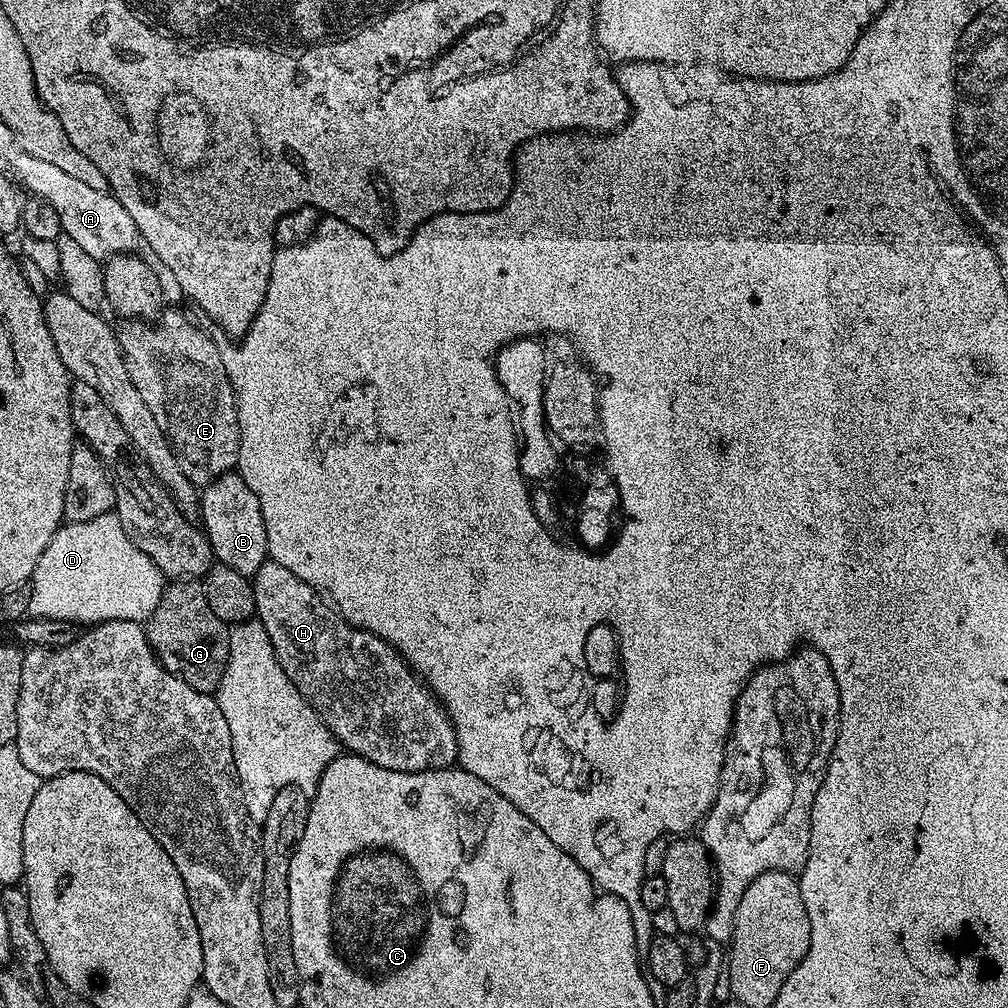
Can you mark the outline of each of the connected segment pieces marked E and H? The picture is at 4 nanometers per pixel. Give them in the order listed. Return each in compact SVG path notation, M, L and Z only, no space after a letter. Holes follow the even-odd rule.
M165 310L160 313L155 322L128 322L123 325L125 328L118 332L121 354L124 356L125 366L129 370L130 378L133 379L134 386L138 388L142 402L146 402L146 406L150 408L153 418L161 427L162 434L168 440L174 451L179 466L184 472L186 478L192 484L197 486L205 486L211 484L213 480L218 479L222 475L231 473L236 468L236 459L240 453L240 423L236 421L236 394L232 390L232 384L228 380L228 375L224 369L224 358L221 349L216 349L216 344L195 324L192 320L187 320L180 312L171 312Z
M271 558L251 577L251 584L256 603L255 619L266 630L270 646L280 659L286 678L290 678L292 685L311 704L320 721L351 755L366 758L386 770L403 772L451 768L457 763L456 731L445 706L436 699L430 688L412 680L407 668L393 656L391 649L374 639L372 632L355 628L335 607L315 608L308 601L310 592L306 585L290 574L286 566ZM388 724L392 724L392 728L400 728L400 732L388 732Z

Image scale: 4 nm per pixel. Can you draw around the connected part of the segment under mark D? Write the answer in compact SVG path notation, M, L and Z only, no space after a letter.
M104 512L90 522L65 523L50 538L32 572L28 611L33 617L65 620L75 626L105 624L108 620L144 622L154 614L165 587L164 573L138 550L116 512Z

